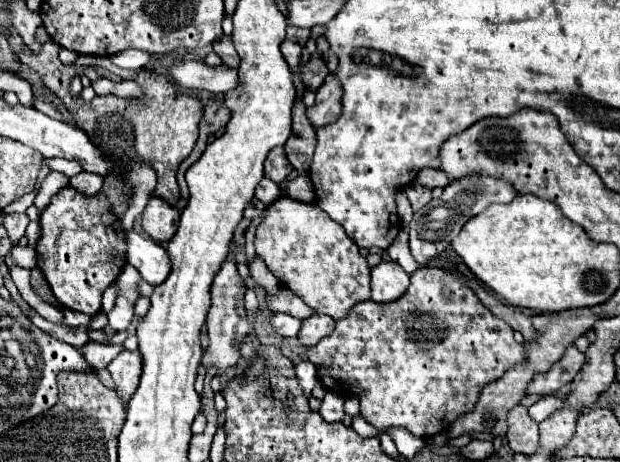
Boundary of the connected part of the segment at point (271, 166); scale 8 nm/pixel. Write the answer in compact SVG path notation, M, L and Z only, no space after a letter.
M278 147L278 149L272 149L266 157L266 169L264 169L264 175L268 179L272 179L274 183L282 183L292 171L292 165L290 161L286 159L286 153L284 153L284 147Z

